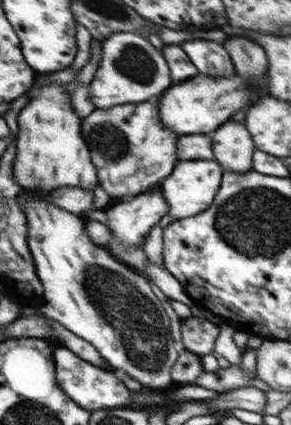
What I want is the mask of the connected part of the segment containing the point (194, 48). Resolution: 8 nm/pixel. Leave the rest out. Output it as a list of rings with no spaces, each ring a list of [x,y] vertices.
[[[193,39],[193,41],[185,41],[181,47],[201,73],[211,77],[233,75],[233,63],[229,59],[229,53],[219,43]]]

